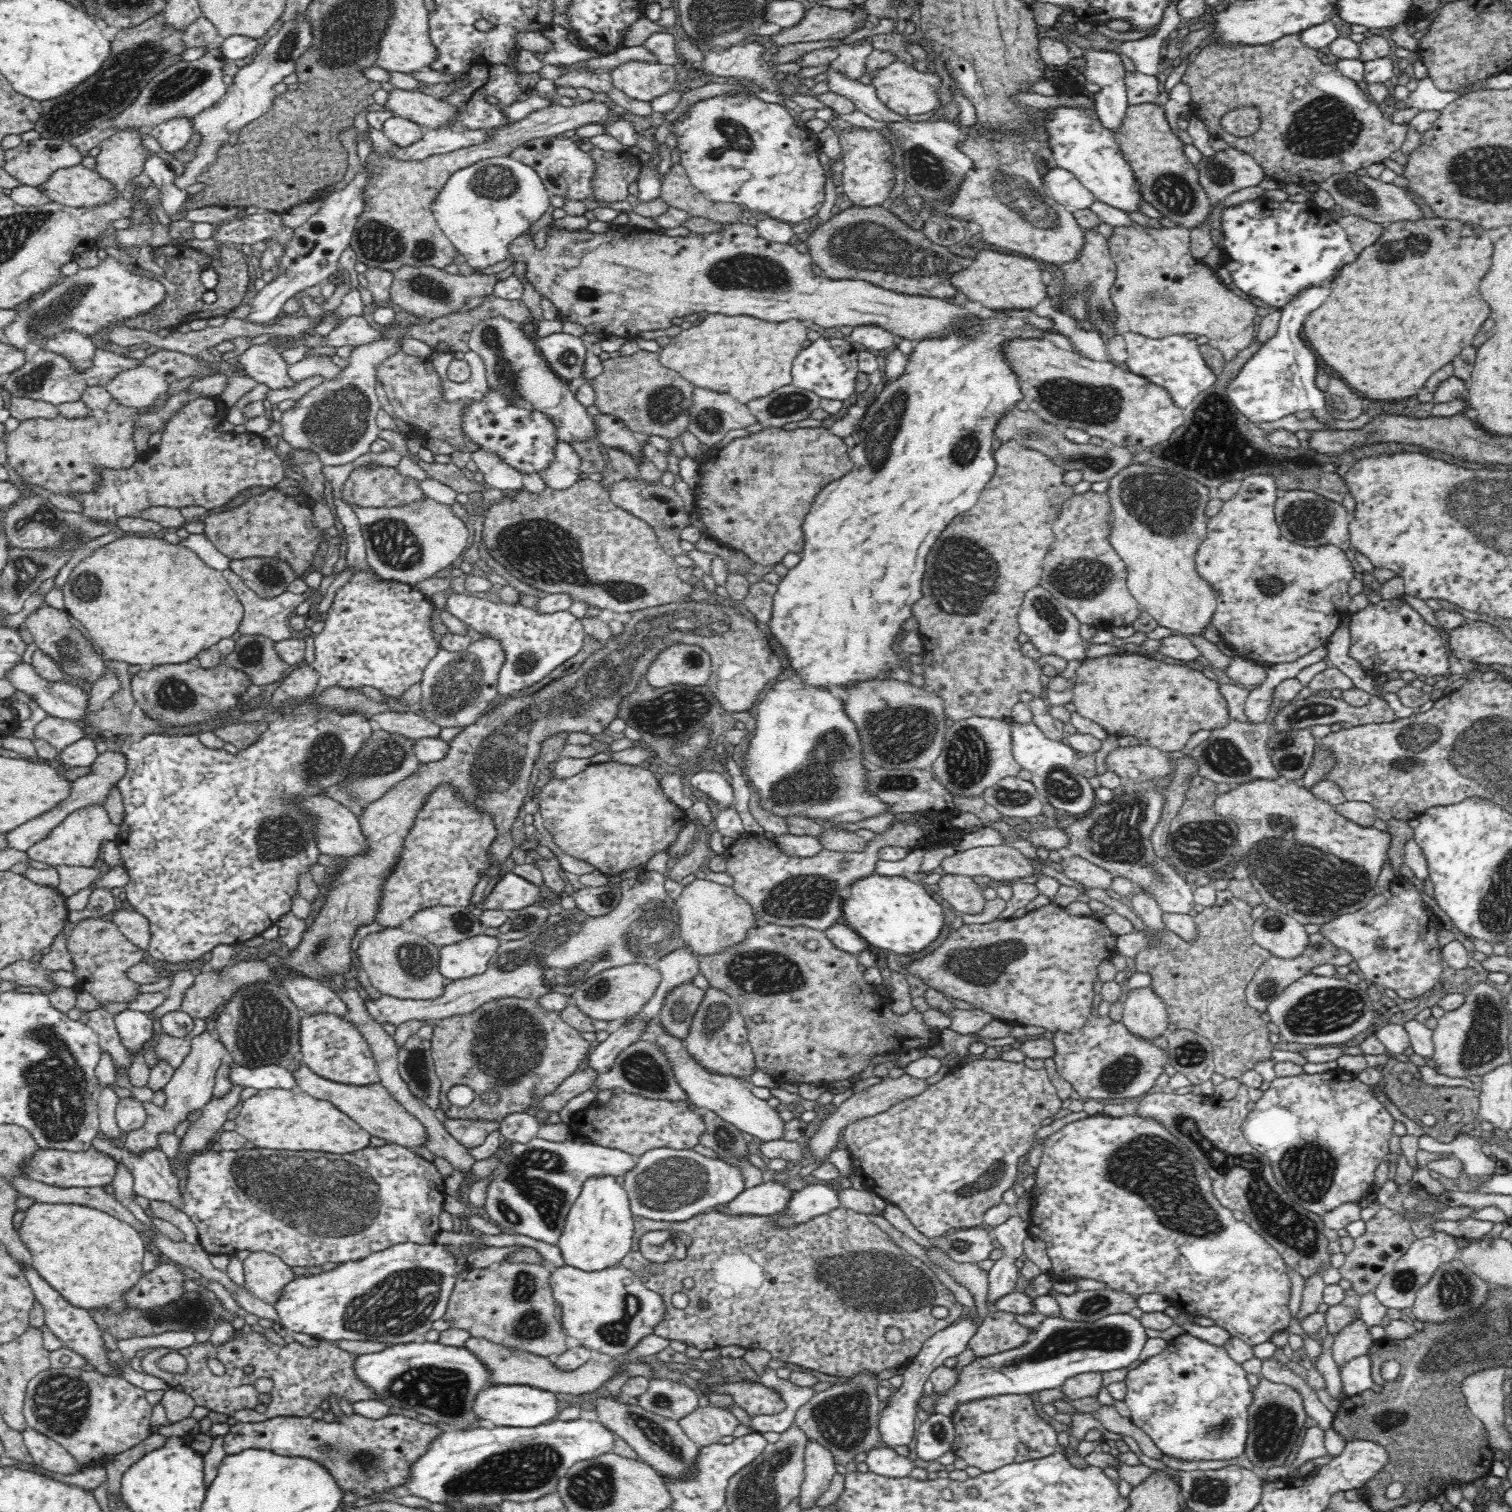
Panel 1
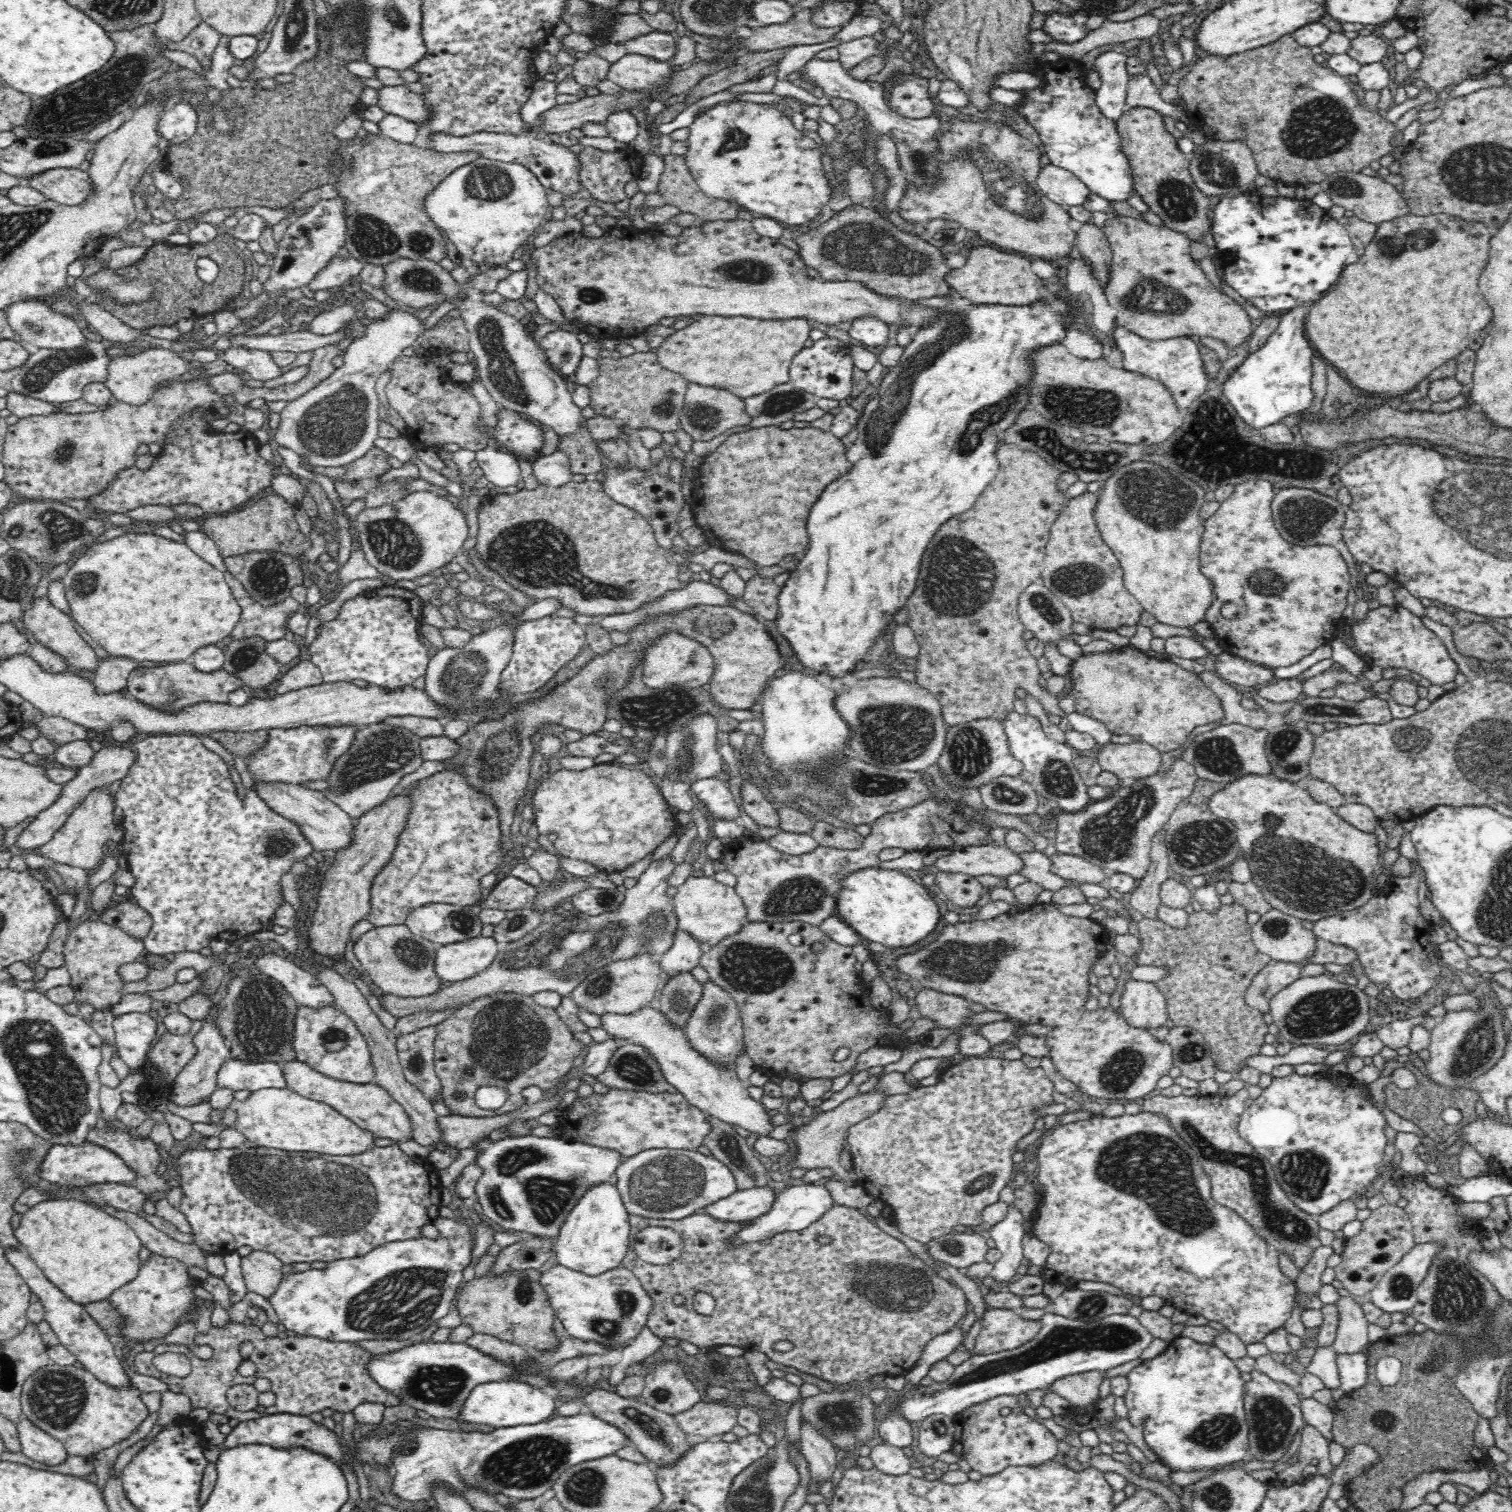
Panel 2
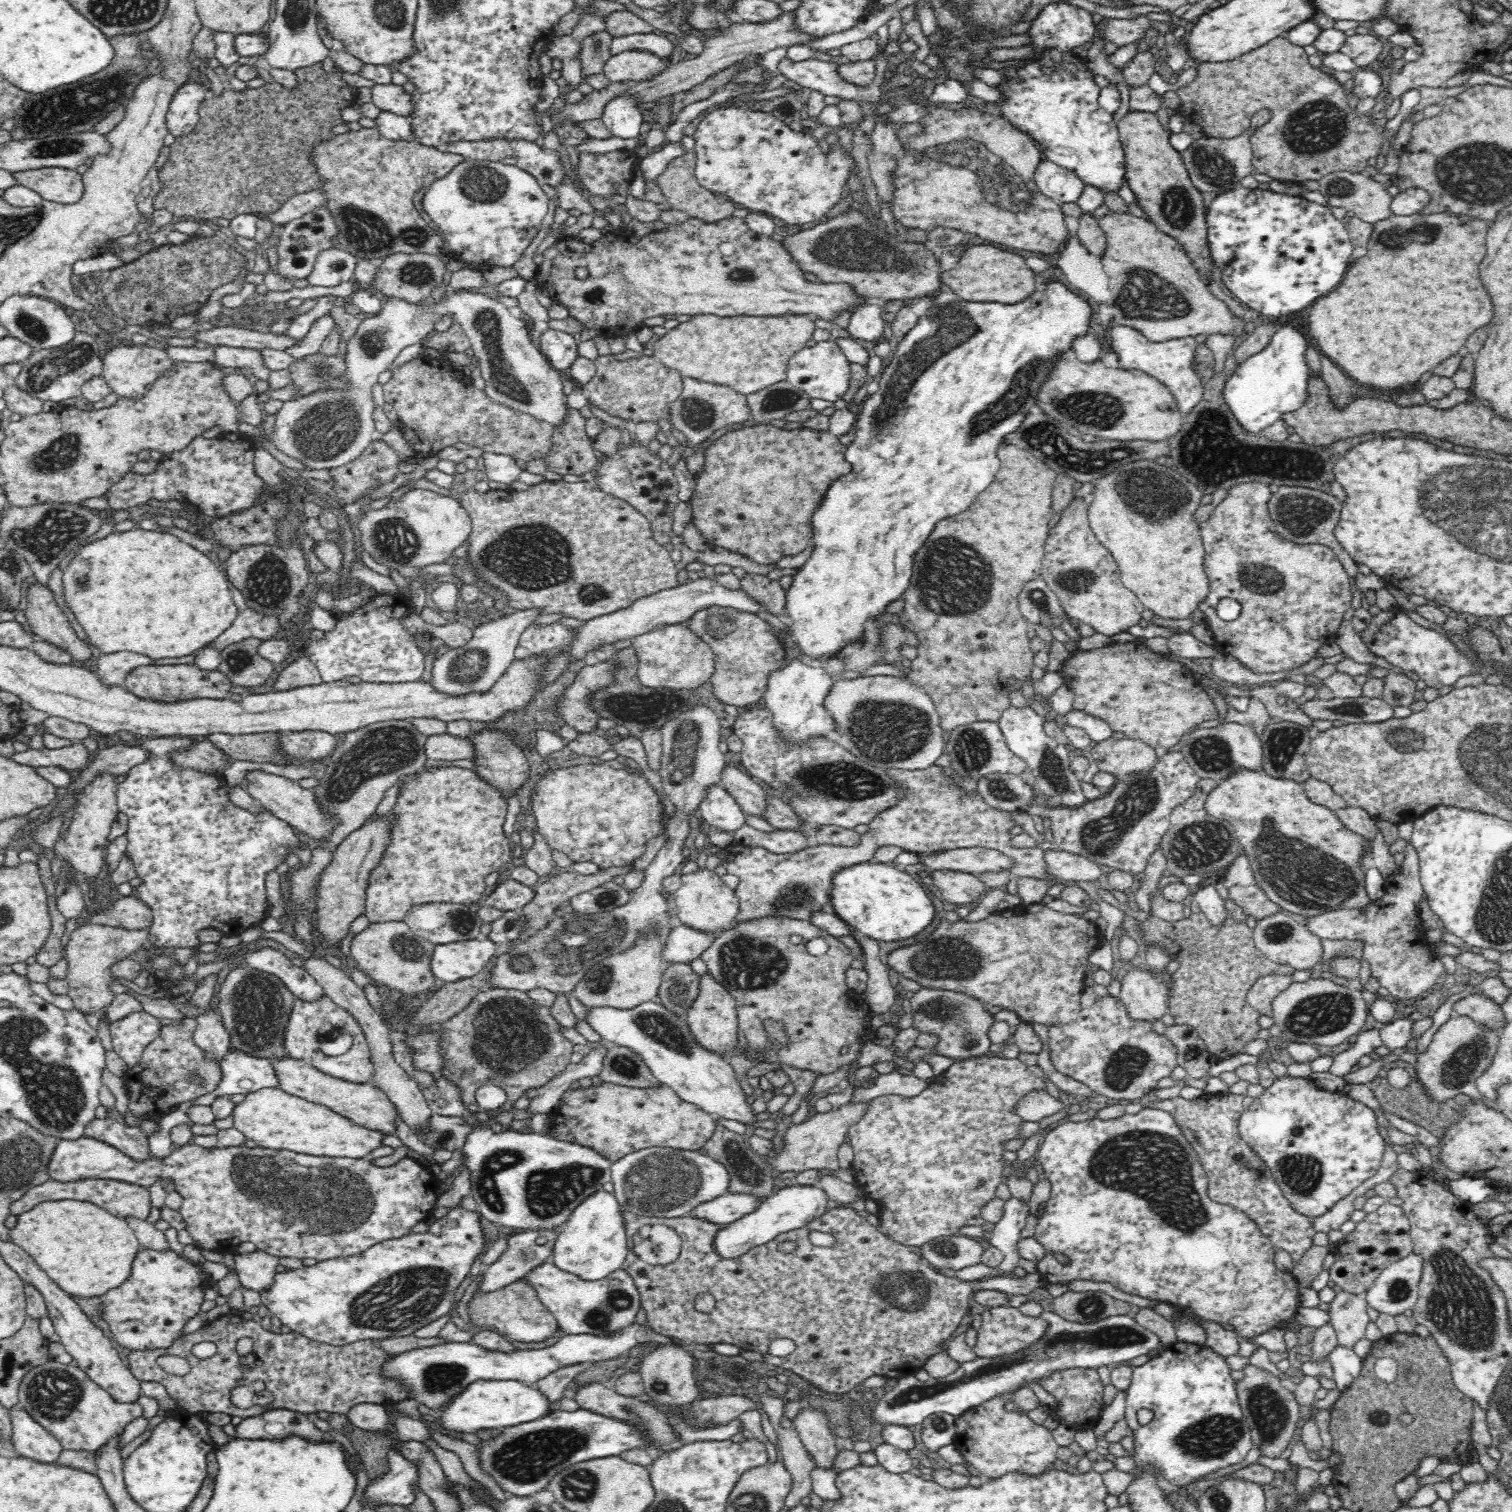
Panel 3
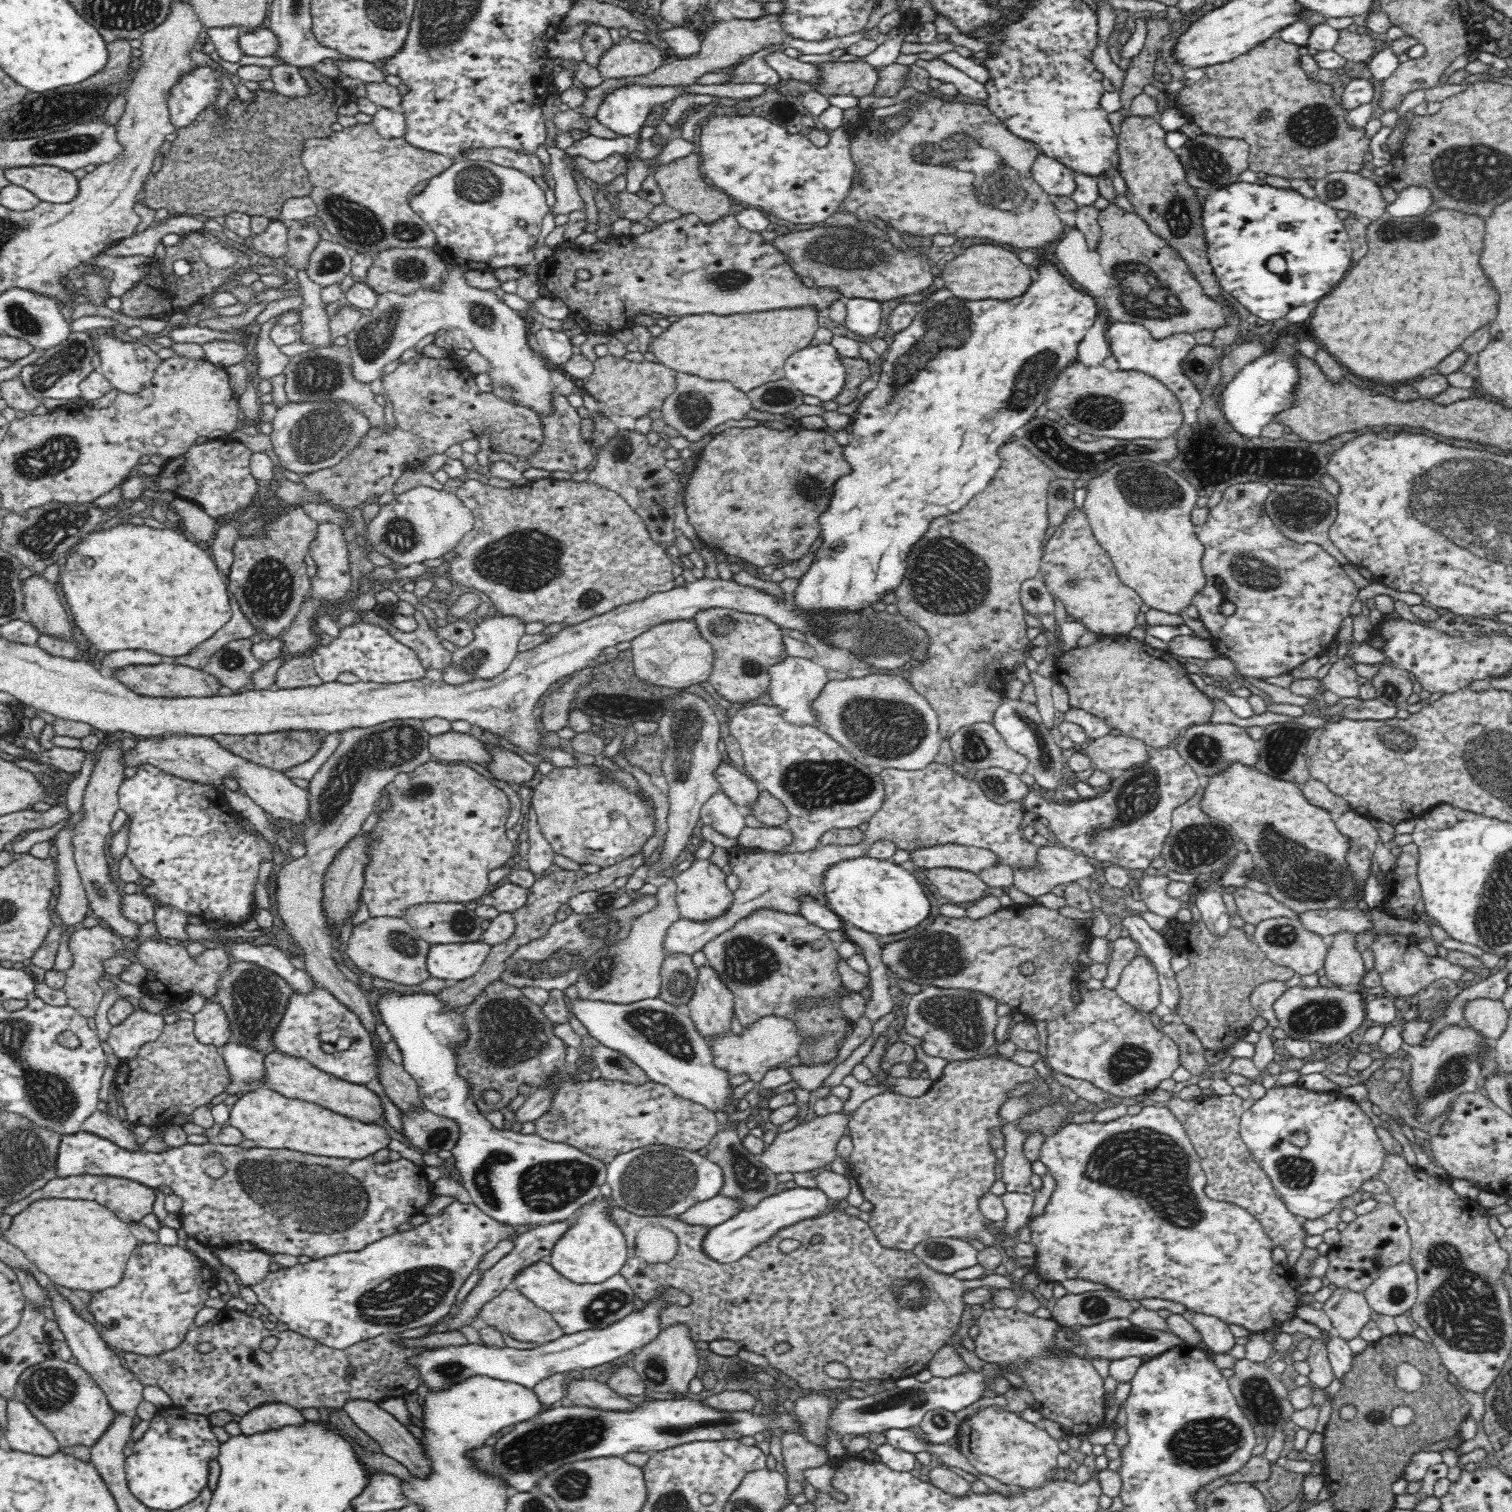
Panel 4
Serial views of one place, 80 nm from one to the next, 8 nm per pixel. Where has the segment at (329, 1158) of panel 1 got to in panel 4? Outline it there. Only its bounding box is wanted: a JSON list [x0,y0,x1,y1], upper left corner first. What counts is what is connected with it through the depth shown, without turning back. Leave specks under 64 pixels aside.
[57,1130,433,1258]

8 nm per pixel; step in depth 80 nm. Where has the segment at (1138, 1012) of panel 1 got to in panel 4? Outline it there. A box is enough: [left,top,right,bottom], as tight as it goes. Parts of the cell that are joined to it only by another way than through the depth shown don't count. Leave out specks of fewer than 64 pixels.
[1114,949,1160,1013]

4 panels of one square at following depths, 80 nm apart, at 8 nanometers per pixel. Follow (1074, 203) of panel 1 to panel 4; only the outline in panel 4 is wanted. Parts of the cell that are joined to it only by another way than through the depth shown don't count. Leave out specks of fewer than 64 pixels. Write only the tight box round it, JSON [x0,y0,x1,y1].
[1031,152,1074,197]

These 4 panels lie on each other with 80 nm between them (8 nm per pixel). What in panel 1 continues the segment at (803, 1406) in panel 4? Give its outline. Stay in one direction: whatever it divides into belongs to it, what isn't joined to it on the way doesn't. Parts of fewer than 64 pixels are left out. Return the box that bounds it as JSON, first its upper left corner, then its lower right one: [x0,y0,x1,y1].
[799,1438,840,1509]

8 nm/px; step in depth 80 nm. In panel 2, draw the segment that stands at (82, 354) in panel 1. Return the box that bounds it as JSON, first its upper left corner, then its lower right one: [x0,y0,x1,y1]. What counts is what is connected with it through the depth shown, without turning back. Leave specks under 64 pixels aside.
[4,299,85,349]

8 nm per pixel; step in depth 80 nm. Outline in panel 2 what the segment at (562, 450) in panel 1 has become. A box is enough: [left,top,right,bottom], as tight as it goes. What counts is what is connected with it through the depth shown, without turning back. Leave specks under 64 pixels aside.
[531,451,572,487]

